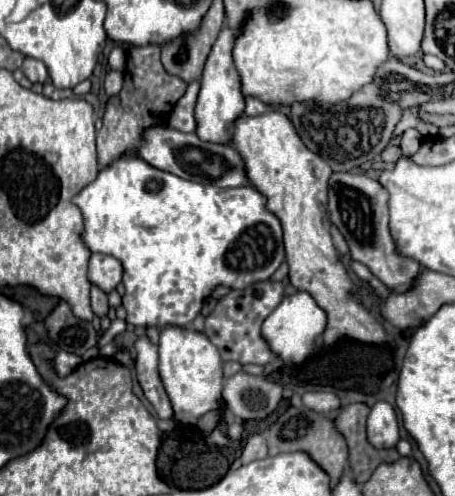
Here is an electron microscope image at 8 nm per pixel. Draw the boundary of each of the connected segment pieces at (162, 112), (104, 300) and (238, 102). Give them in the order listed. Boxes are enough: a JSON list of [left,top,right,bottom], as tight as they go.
[[96,45,188,167],[92,285,108,317],[196,25,244,143]]

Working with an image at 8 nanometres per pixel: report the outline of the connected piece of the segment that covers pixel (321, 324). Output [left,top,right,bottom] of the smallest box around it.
[264,291,326,363]

